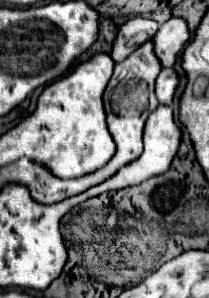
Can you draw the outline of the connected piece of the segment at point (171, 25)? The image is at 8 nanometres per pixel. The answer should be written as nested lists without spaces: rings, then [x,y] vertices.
[[[168,19],[164,25],[160,25],[158,33],[152,37],[154,41],[154,55],[158,57],[162,67],[172,67],[182,53],[184,45],[190,39],[190,31],[184,19]]]

